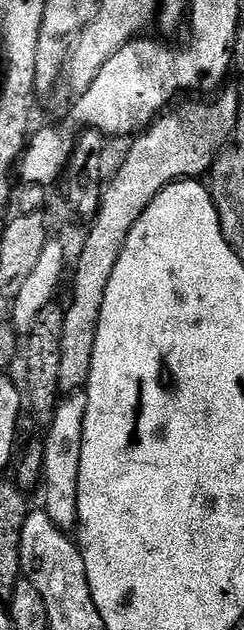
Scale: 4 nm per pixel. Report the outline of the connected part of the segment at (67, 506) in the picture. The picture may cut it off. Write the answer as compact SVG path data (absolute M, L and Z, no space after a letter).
M70 392L58 403L53 423L48 425L49 432L43 439L45 450L45 471L43 473L43 489L45 488L45 504L43 510L55 522L55 526L66 530L76 529L77 491L79 490L79 458L83 448L83 418L87 418L87 394Z

